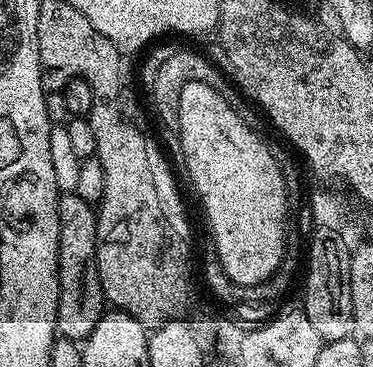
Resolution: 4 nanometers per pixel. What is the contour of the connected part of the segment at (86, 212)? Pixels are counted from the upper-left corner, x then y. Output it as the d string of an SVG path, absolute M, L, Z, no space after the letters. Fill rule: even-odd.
M75 191L61 192L58 197L58 267L60 268L60 294L56 332L77 343L84 340L98 327L98 319L106 312L106 302L100 272L96 262L97 210L93 202L82 199Z

